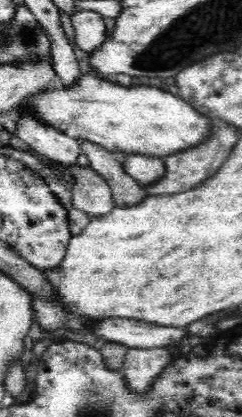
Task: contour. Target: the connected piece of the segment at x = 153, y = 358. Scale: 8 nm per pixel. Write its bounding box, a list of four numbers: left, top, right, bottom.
[121,348,172,394]

